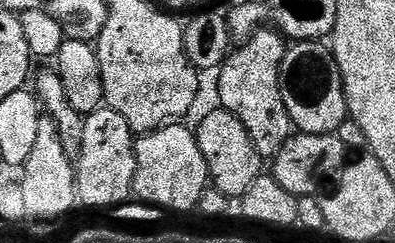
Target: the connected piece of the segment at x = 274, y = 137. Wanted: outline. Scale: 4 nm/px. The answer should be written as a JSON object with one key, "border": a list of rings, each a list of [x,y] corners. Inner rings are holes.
{"border":[[[260,28],[240,46],[243,46],[240,50],[235,48],[228,53],[223,65],[217,71],[218,105],[233,116],[237,116],[241,124],[245,124],[245,132],[249,132],[259,157],[271,160],[293,133],[291,117],[285,108],[285,100],[281,100],[279,83],[281,60],[285,56],[288,43],[278,30]]]}

